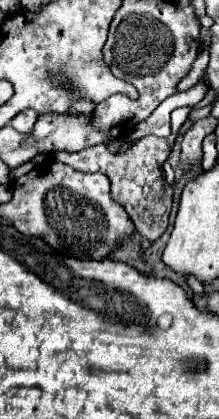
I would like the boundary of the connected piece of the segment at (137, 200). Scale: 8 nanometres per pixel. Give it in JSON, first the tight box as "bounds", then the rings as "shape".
{"bounds":[54,106,192,242],"shape":[[[184,106],[184,108],[176,108],[172,112],[172,138],[156,138],[156,136],[144,136],[142,140],[134,142],[126,152],[112,156],[108,154],[108,150],[102,144],[96,146],[88,146],[80,152],[54,152],[55,161],[64,162],[76,170],[86,170],[86,172],[102,172],[110,178],[112,182],[112,198],[128,212],[128,216],[132,218],[132,222],[136,224],[136,232],[154,242],[162,236],[162,232],[168,226],[168,214],[170,210],[166,210],[162,214],[162,210],[156,208],[158,202],[154,202],[154,196],[158,196],[158,200],[164,196],[164,176],[162,176],[162,164],[166,162],[168,154],[170,154],[170,146],[174,144],[180,126],[186,122],[188,114],[190,114],[192,106]]]}

